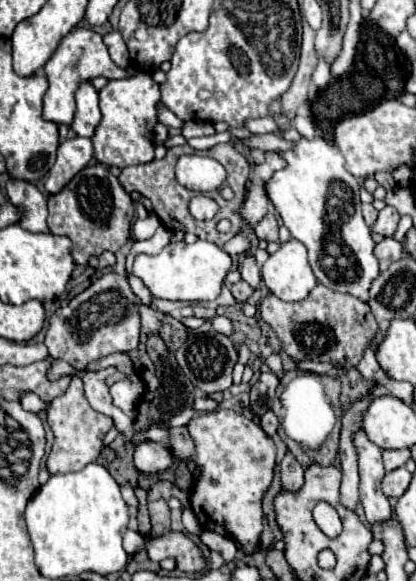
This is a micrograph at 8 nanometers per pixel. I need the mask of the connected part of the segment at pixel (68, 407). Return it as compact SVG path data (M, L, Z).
M72 376L72 382L64 394L54 398L46 408L48 426L54 432L54 444L46 460L46 468L50 474L68 474L82 470L86 464L94 462L102 452L102 440L106 432L112 428L112 418L92 410L84 396L84 384L78 376Z

